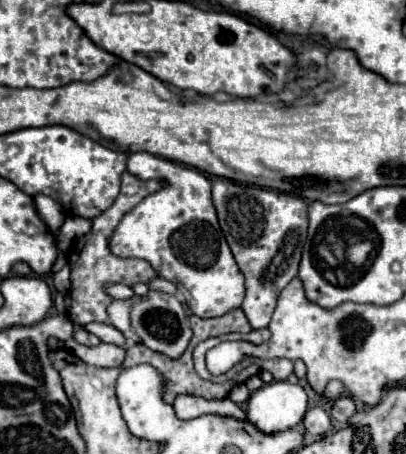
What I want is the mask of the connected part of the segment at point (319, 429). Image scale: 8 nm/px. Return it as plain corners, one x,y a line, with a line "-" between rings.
314,407
314,409
308,409
306,415
304,415
304,427
310,435
326,435
332,427
330,423
330,417
324,409
320,407

